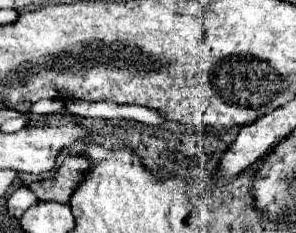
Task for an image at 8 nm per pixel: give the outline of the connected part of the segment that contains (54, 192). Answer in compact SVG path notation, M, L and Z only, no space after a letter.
M66 156L62 168L54 174L54 178L33 182L30 190L40 201L60 202L70 204L70 196L84 180L84 174L92 170L92 164L84 156Z

